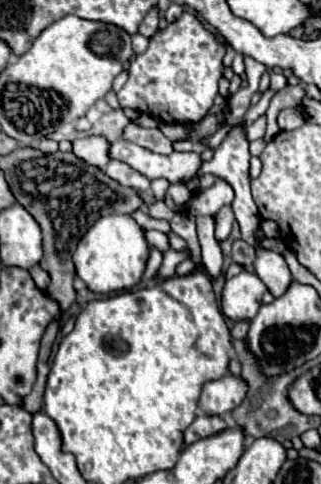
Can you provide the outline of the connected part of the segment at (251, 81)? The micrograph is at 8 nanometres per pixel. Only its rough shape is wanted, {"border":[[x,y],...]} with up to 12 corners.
{"border":[[244,55],[248,89],[258,91],[260,75],[266,67]]}

